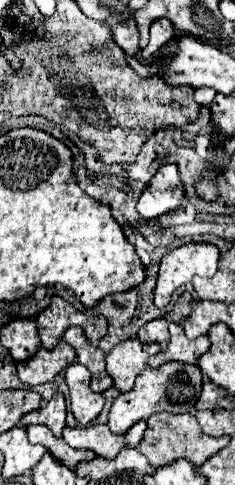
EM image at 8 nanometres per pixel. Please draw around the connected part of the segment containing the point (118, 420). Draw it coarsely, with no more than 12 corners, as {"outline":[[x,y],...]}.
{"outline":[[166,362],[138,374],[110,408],[124,434],[156,412],[194,412],[196,364]]}

